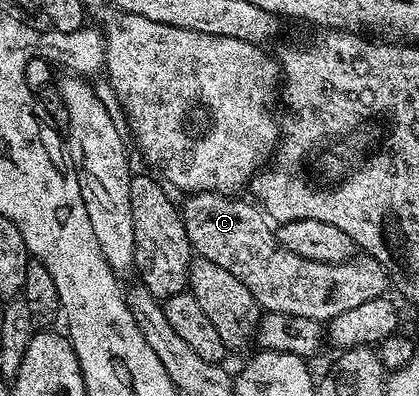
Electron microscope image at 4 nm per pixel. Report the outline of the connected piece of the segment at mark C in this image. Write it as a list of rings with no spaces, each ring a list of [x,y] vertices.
[[[195,191],[185,196],[180,210],[182,213],[182,220],[184,221],[184,229],[188,233],[188,241],[195,256],[214,261],[216,265],[220,265],[220,269],[228,269],[228,273],[232,273],[232,277],[236,277],[236,281],[240,281],[240,285],[244,285],[244,289],[248,289],[248,293],[252,293],[255,304],[263,312],[275,311],[276,313],[284,313],[292,317],[308,317],[309,319],[316,319],[319,321],[329,321],[345,313],[348,309],[353,309],[366,301],[372,301],[373,298],[380,298],[385,296],[388,291],[388,276],[386,271],[381,267],[375,259],[370,258],[369,255],[362,253],[357,256],[357,259],[350,260],[348,263],[325,263],[324,261],[308,261],[308,257],[300,257],[296,253],[289,251],[287,247],[283,247],[277,241],[266,243],[266,223],[268,224],[267,216],[264,214],[261,207],[255,205],[253,202],[245,203],[242,199],[234,199],[238,197],[231,197],[226,193],[219,193],[217,191]]]

